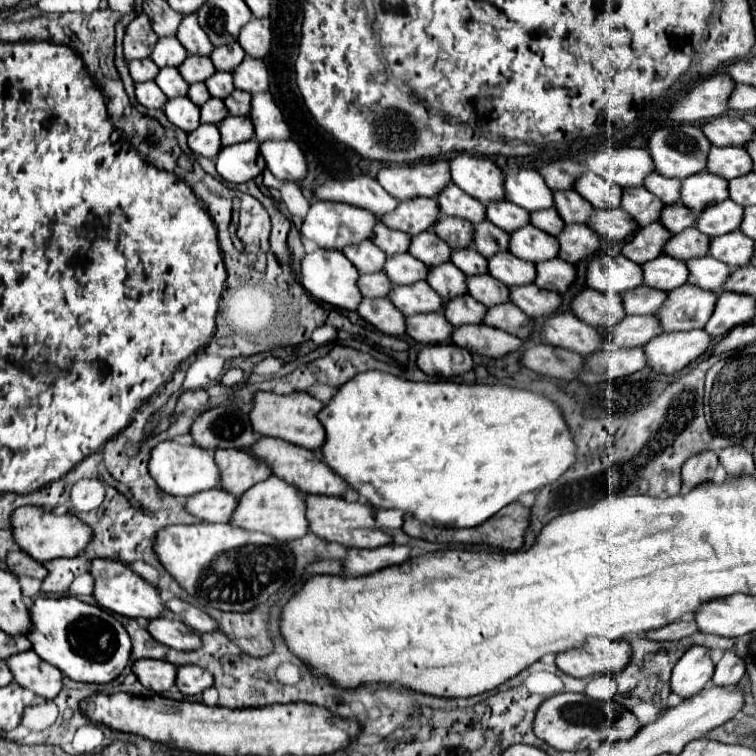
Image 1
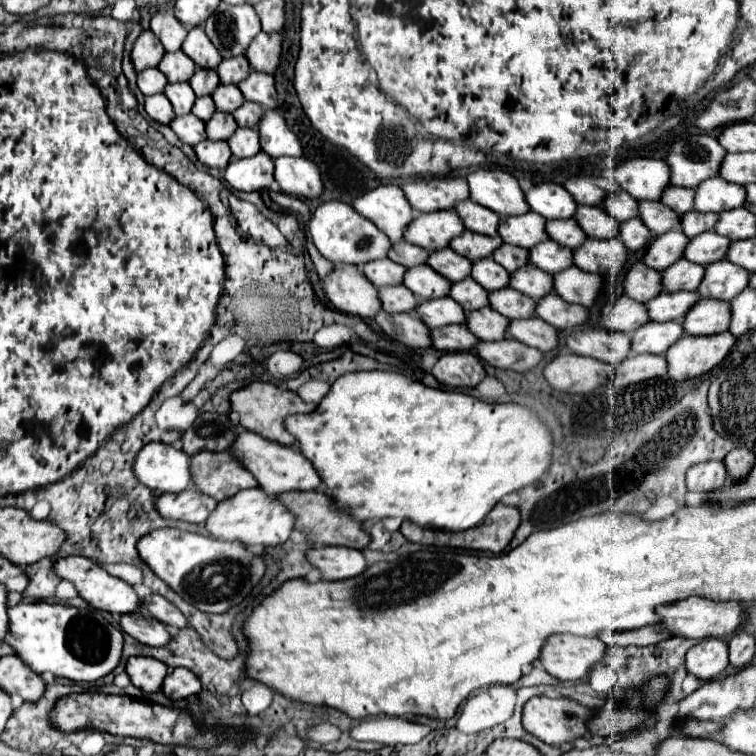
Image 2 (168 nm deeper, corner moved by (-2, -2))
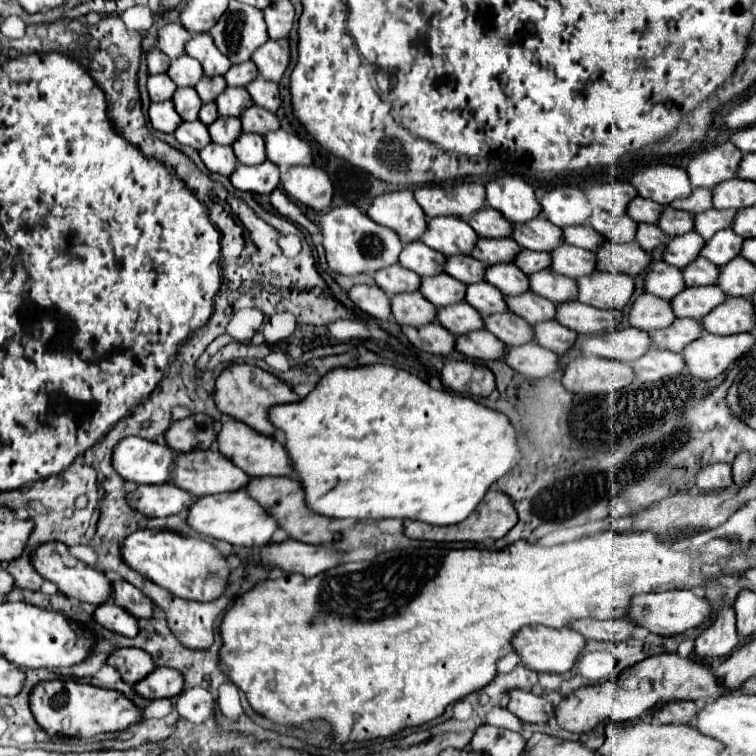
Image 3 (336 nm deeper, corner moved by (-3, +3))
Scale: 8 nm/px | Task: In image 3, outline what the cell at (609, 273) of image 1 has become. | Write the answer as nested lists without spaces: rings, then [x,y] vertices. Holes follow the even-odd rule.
[[[666,262],[650,264],[650,270],[644,276],[644,292],[670,300],[680,290],[684,290],[684,280],[682,280],[682,272],[678,268],[666,266]]]

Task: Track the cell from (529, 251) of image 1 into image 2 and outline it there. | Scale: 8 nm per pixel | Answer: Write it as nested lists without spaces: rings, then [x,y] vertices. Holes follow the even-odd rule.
[[[551,239],[547,243],[539,243],[539,247],[533,247],[529,255],[533,265],[551,275],[557,275],[559,271],[573,267],[573,251]]]

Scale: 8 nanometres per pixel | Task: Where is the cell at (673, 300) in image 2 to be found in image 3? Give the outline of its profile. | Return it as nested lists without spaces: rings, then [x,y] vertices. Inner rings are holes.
[[[698,286],[686,288],[670,300],[670,308],[674,310],[676,318],[696,318],[700,320],[706,316],[714,306],[718,306],[726,296],[718,286]]]

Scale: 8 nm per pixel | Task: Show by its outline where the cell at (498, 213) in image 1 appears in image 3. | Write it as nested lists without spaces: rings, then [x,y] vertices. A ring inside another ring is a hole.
[[[540,214],[540,216],[532,218],[530,222],[514,224],[512,226],[512,238],[522,248],[550,252],[562,244],[562,230]]]

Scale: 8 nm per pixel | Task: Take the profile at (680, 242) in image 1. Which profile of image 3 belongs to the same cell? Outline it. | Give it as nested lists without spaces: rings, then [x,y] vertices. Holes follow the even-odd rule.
[[[720,230],[706,242],[706,246],[702,246],[700,256],[704,256],[716,266],[724,266],[726,262],[730,262],[740,254],[740,246],[742,236],[734,234],[732,230]]]

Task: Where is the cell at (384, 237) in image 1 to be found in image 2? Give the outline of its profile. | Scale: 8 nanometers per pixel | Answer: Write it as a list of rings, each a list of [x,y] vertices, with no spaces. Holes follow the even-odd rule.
[[[395,243],[389,251],[389,259],[403,265],[403,267],[415,267],[415,265],[425,265],[429,257],[429,251],[421,247],[413,247],[411,243]]]

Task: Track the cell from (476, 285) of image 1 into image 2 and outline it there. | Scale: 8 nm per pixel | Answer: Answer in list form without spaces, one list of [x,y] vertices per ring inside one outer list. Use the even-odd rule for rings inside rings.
[[[511,287],[489,293],[489,301],[495,311],[499,311],[501,315],[505,315],[509,319],[529,319],[535,315],[535,307],[537,307],[535,299],[515,291]]]

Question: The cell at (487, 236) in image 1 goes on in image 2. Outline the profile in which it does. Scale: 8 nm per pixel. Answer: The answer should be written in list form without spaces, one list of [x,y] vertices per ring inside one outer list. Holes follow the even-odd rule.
[[[503,245],[493,253],[493,259],[503,265],[509,273],[513,273],[515,269],[521,269],[525,265],[529,265],[529,251],[523,247],[513,247],[513,245]]]

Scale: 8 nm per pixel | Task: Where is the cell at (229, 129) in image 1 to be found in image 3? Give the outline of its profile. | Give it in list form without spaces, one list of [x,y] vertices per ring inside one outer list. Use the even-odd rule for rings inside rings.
[[[242,132],[242,134],[236,138],[236,142],[232,144],[232,148],[234,148],[234,154],[236,154],[238,162],[248,164],[248,166],[260,164],[260,162],[264,162],[264,158],[266,158],[264,138],[258,136],[258,134],[246,134],[246,132]]]

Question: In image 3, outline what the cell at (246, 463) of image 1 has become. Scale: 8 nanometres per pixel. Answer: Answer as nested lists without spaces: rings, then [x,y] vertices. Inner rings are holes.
[[[208,448],[208,450],[192,450],[186,454],[180,454],[176,458],[176,470],[174,470],[172,482],[194,496],[208,496],[208,494],[240,490],[246,486],[246,482],[250,482],[250,476],[242,472],[238,466],[234,466],[226,456],[222,456],[218,448]]]

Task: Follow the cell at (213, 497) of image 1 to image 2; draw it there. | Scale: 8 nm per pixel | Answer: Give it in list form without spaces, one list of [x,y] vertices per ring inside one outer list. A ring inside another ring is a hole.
[[[185,489],[181,493],[161,493],[153,499],[159,515],[165,519],[181,519],[187,523],[205,523],[217,505],[209,495],[201,495],[197,489]]]

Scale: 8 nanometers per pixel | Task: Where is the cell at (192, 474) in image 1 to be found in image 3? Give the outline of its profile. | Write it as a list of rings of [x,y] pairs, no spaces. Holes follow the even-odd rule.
[[[128,436],[112,454],[114,470],[134,484],[166,484],[174,472],[176,452],[164,444]]]

